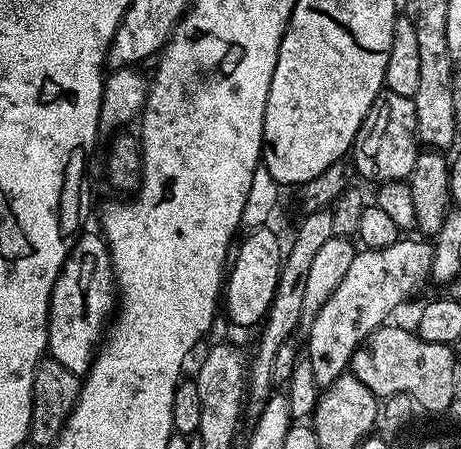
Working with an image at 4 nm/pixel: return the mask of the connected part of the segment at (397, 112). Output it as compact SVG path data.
M382 89L375 97L351 148L351 160L358 173L370 179L373 185L399 183L408 180L415 169L418 154L419 140L412 99Z

